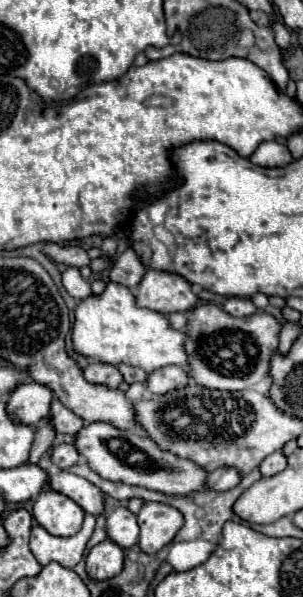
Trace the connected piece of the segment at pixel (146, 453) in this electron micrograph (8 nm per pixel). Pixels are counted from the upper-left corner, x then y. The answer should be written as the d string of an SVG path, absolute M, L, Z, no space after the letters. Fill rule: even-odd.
M96 421L84 425L74 435L74 447L86 459L88 467L96 471L102 479L122 481L128 485L154 489L166 495L188 495L204 491L206 471L202 471L196 463L190 463L188 459L178 459L176 455L158 449L158 445L152 439L146 439L146 435L142 435L138 429L118 429L112 423ZM110 439L120 439L120 453L110 451Z

